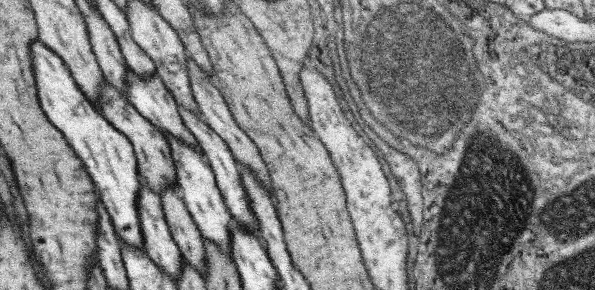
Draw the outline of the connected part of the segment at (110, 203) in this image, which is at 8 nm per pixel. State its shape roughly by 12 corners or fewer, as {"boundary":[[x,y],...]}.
{"boundary":[[41,40],[31,63],[47,120],[79,156],[120,241],[145,253],[129,139]]}

